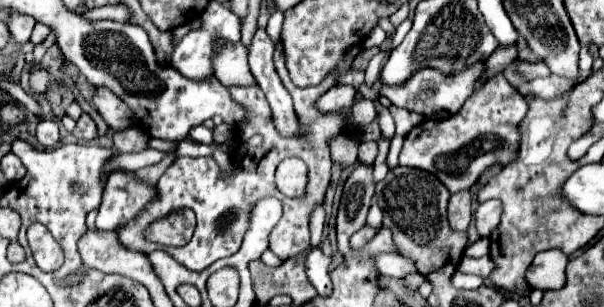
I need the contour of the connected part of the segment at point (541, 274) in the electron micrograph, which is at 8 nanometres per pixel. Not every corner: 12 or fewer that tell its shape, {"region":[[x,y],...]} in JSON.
{"region":[[558,248],[540,252],[526,272],[540,290],[566,286],[568,258]]}

